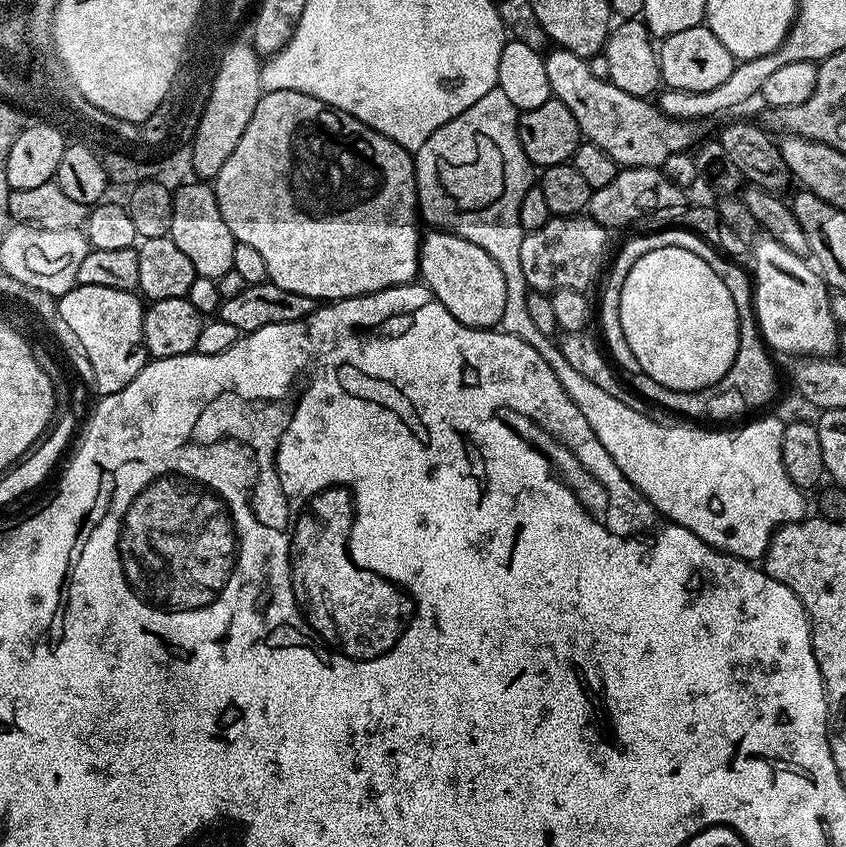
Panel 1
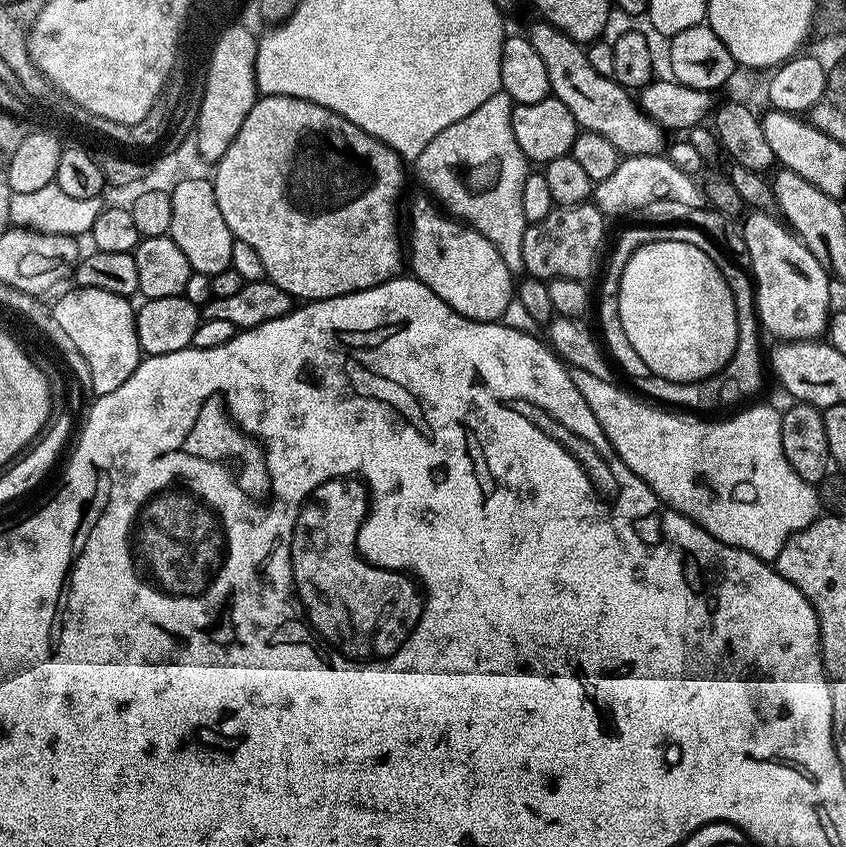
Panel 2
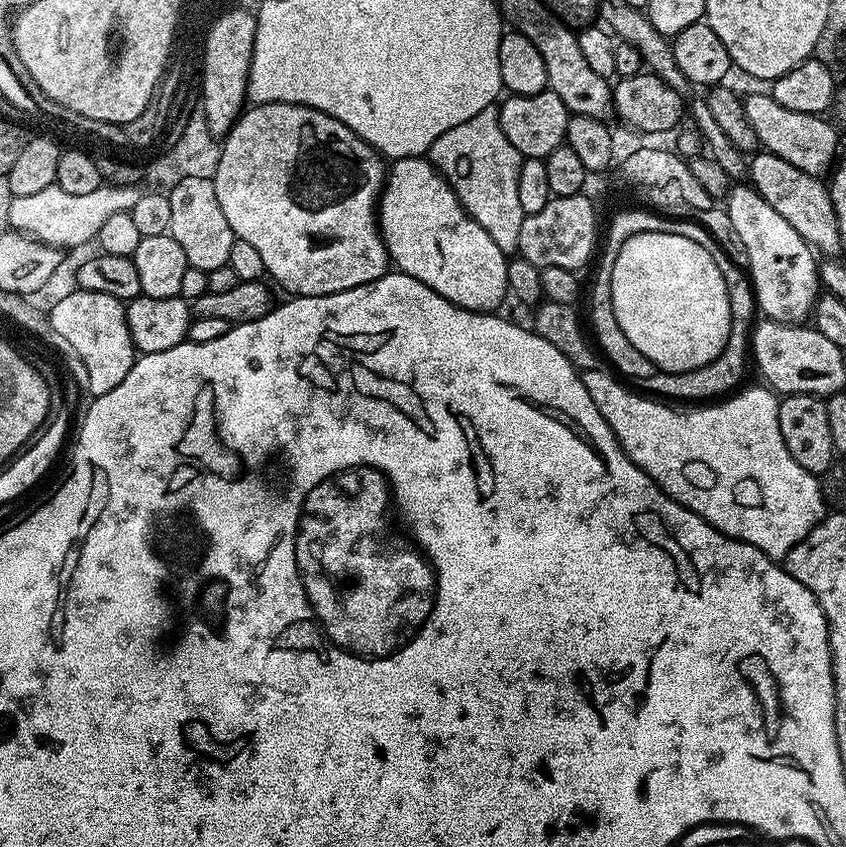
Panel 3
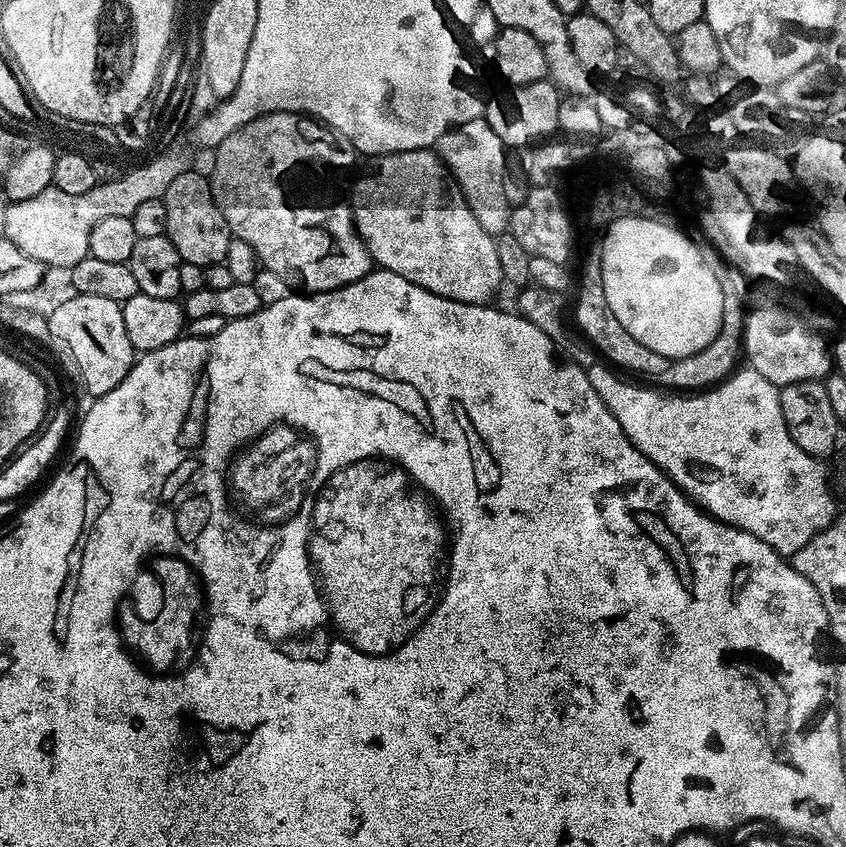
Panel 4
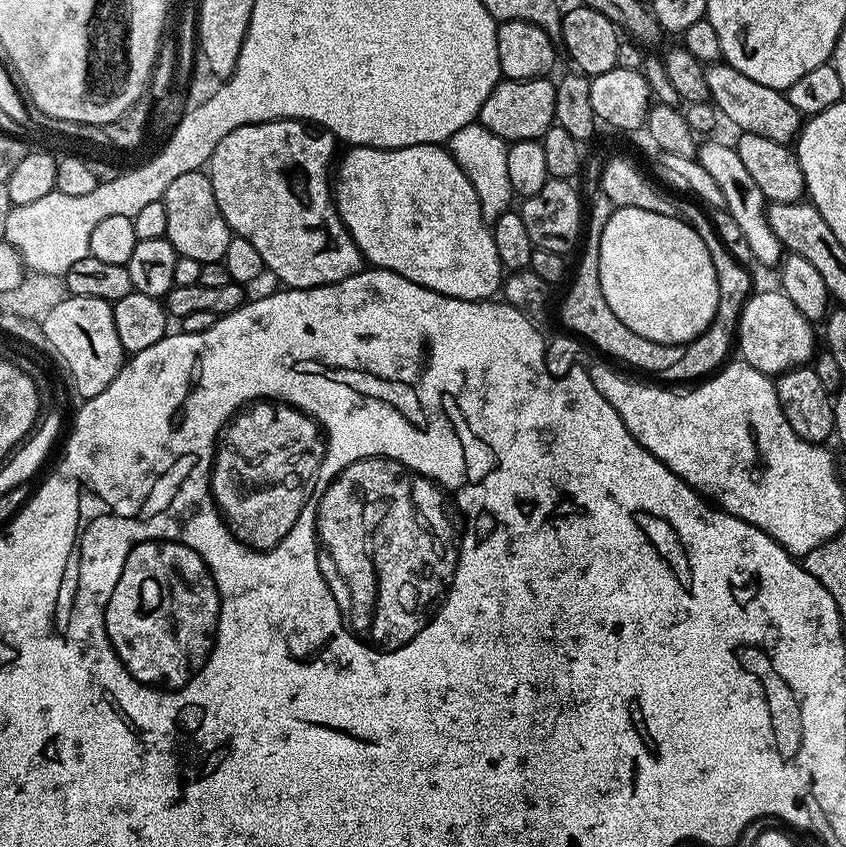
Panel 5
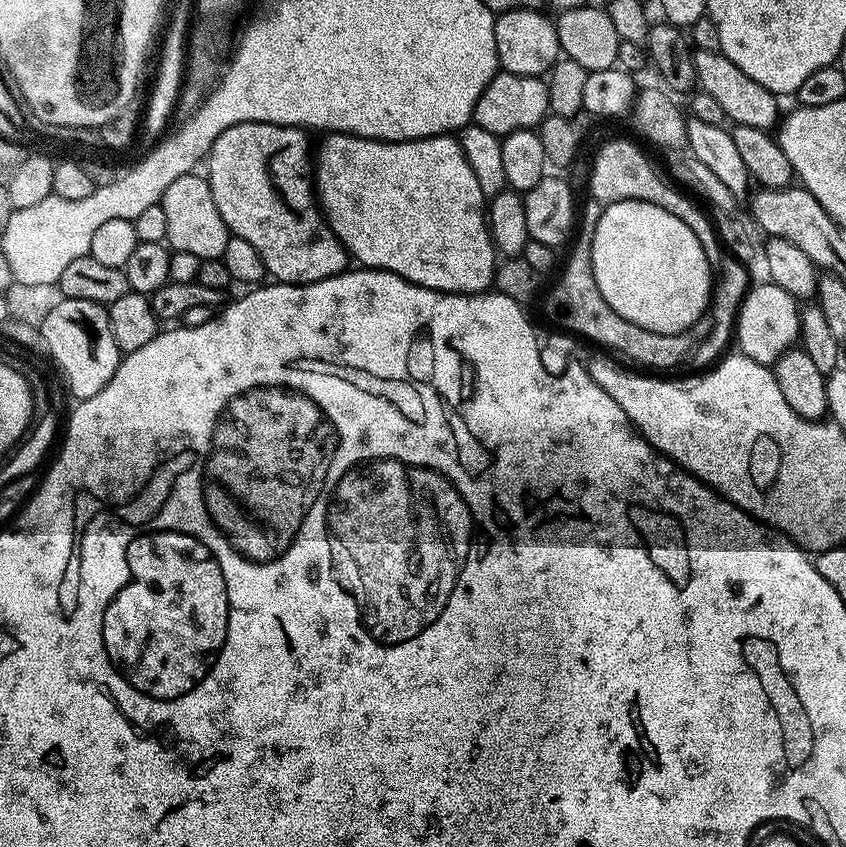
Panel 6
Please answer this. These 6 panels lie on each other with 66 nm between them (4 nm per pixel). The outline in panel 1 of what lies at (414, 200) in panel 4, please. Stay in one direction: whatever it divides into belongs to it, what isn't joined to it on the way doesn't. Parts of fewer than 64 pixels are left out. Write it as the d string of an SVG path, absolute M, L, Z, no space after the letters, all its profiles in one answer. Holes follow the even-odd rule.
M428 230L423 233L420 241L420 270L419 279L430 291L462 322L467 328L490 328L495 329L502 318L502 310L506 310L506 278L502 278L502 270L498 262L482 250L482 246L474 246L474 242L466 242L453 232L441 232L439 230Z

